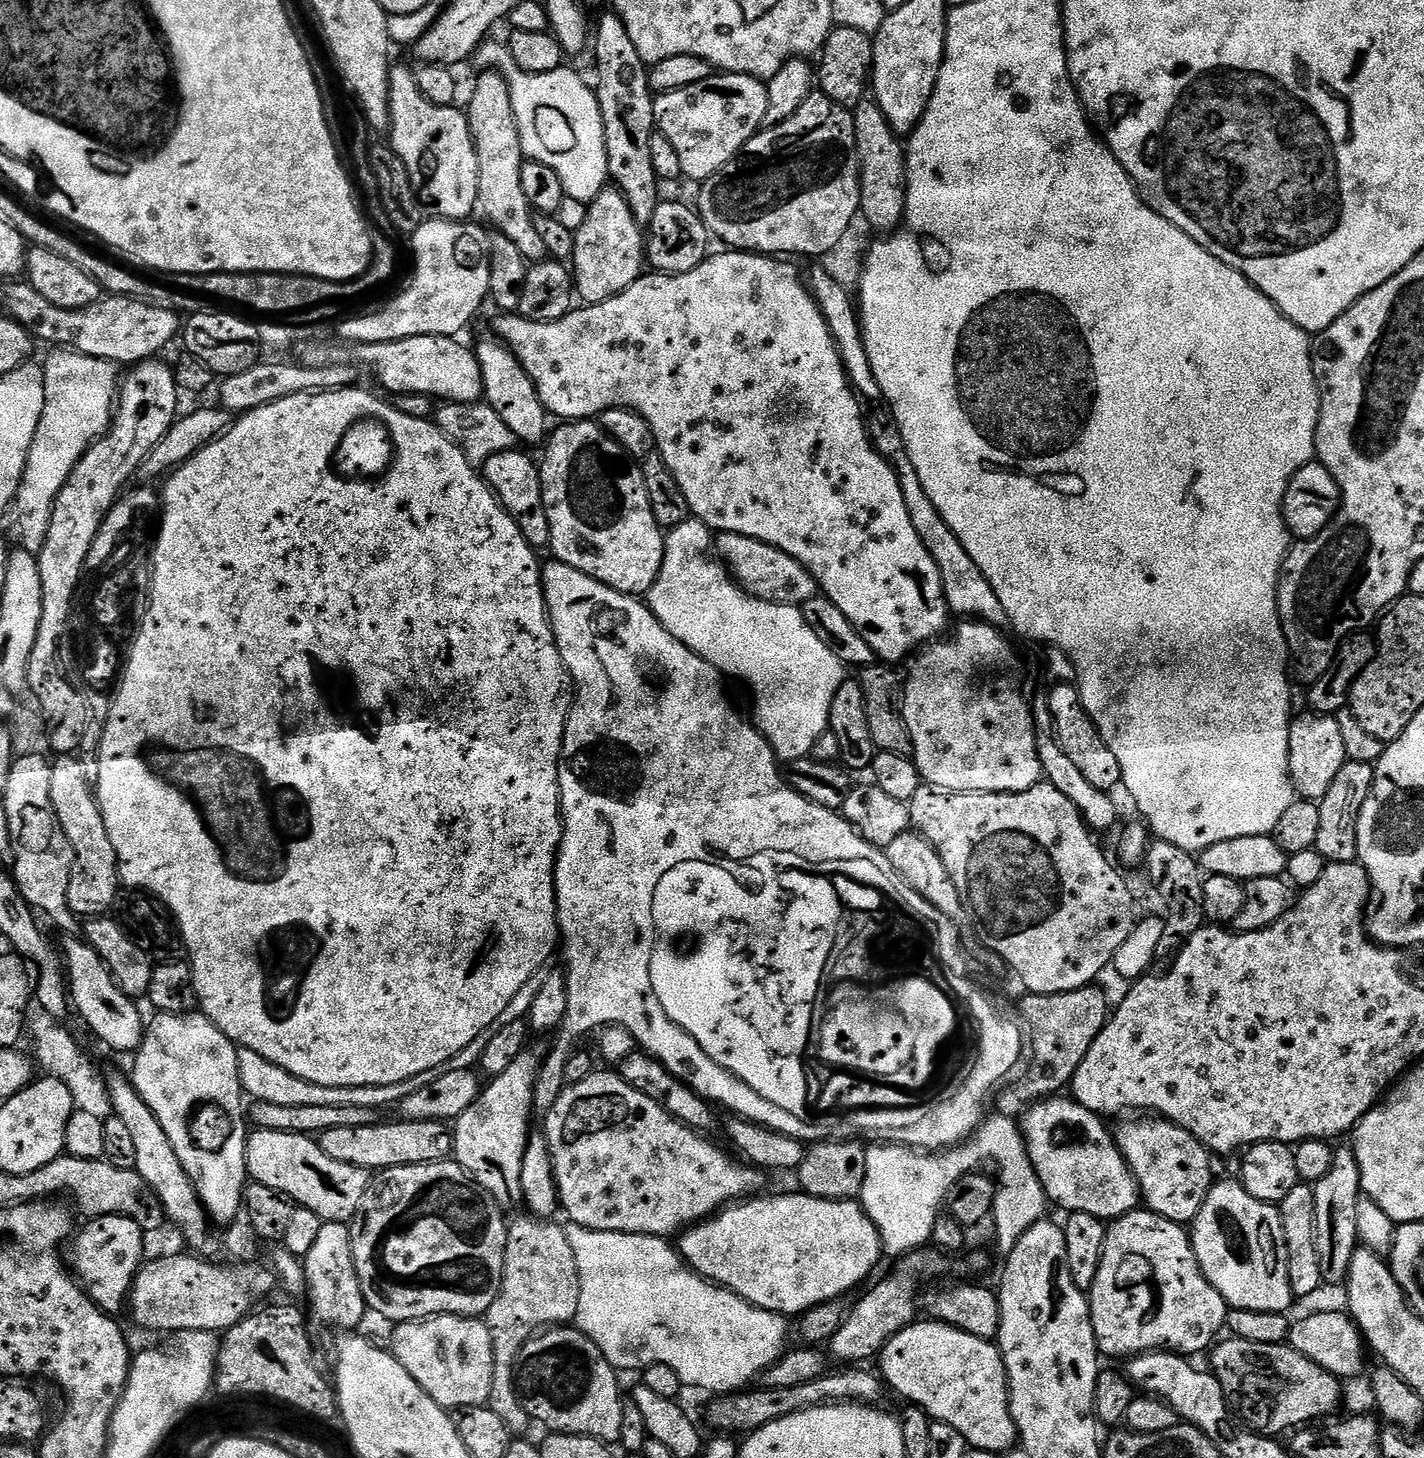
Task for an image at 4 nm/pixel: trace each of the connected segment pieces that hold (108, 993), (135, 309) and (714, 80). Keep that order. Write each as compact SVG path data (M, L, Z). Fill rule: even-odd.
M79 935L64 936L62 959L66 969L70 1004L84 1024L104 1044L109 1044L116 1052L135 1053L144 1038L145 1017L140 1017L136 1009L137 1001L117 986L110 970L102 962L102 958Z
M8 282L4 288L4 304L7 315L28 329L37 341L45 340L48 344L56 344L57 349L81 352L83 356L90 358L102 358L110 363L123 366L135 366L144 360L151 360L157 355L159 348L164 348L172 339L177 339L182 328L181 313L173 312L170 308L164 308L161 304L149 304L147 300L138 300L135 296L105 295L95 300L90 306L78 310L66 310L62 306L54 306L54 302L46 302L38 290L34 290L27 282Z
M713 74L709 80L698 82L694 86L682 86L682 90L661 92L654 99L654 118L659 132L666 134L667 140L674 146L682 165L682 177L685 181L709 180L722 166L726 166L746 146L751 136L764 128L764 119L768 109L768 89L765 81L755 76L737 76L735 74Z

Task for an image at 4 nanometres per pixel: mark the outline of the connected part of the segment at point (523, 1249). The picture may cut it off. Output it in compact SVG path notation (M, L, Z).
M523 1215L508 1225L500 1293L486 1313L497 1358L515 1358L526 1341L541 1330L571 1325L578 1314L580 1275L570 1238L566 1238L563 1227L552 1224L551 1219Z

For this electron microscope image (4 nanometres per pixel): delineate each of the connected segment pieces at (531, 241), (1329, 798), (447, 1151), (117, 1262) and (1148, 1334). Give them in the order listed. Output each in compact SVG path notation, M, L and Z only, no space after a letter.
M484 70L479 73L472 97L468 100L466 115L478 154L478 190L480 191L479 211L484 211L483 219L493 224L496 232L506 234L514 246L529 262L543 262L549 259L548 251L538 230L534 230L533 211L522 190L522 166L525 154L518 122L514 118L514 106L508 89L508 79L498 70Z
M1348 760L1338 770L1330 790L1320 801L1318 814L1318 842L1314 849L1328 864L1354 864L1358 860L1358 814L1362 814L1362 806L1372 789L1376 777L1376 769L1366 762Z
M397 1119L395 1123L377 1122L366 1126L338 1126L334 1130L319 1133L318 1143L326 1158L334 1158L334 1162L346 1162L350 1166L369 1170L429 1164L447 1160L453 1155L453 1133L447 1123L439 1120L410 1122L401 1119Z
M98 1216L87 1221L88 1225L84 1229L75 1233L72 1244L72 1264L70 1260L70 1268L80 1286L86 1295L98 1305L100 1309L108 1313L109 1316L119 1317L119 1312L125 1311L126 1305L130 1300L132 1284L136 1280L142 1265L145 1263L144 1256L144 1239L146 1233L144 1229L138 1226L138 1222L134 1222L125 1216Z
M1147 1210L1119 1216L1107 1225L1107 1229L1098 1278L1094 1278L1094 1286L1088 1296L1096 1344L1101 1353L1105 1357L1124 1356L1123 1358L1157 1350L1183 1354L1188 1358L1195 1357L1195 1352L1207 1353L1221 1335L1219 1332L1225 1331L1230 1305L1202 1274L1198 1258L1192 1249L1191 1235L1173 1220Z

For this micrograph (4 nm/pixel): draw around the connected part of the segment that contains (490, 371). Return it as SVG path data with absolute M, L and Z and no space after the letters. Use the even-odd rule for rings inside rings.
M492 334L474 344L474 351L478 366L482 370L483 399L498 413L498 418L502 418L506 426L510 426L510 432L521 445L543 445L550 432L550 413L544 409L544 404L538 398L538 390L530 374L526 374L522 362L518 362L518 358L503 340Z

